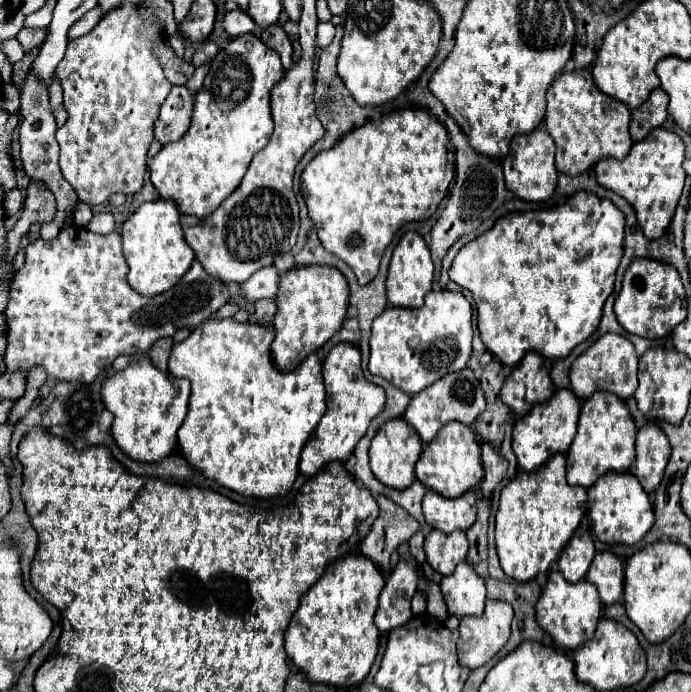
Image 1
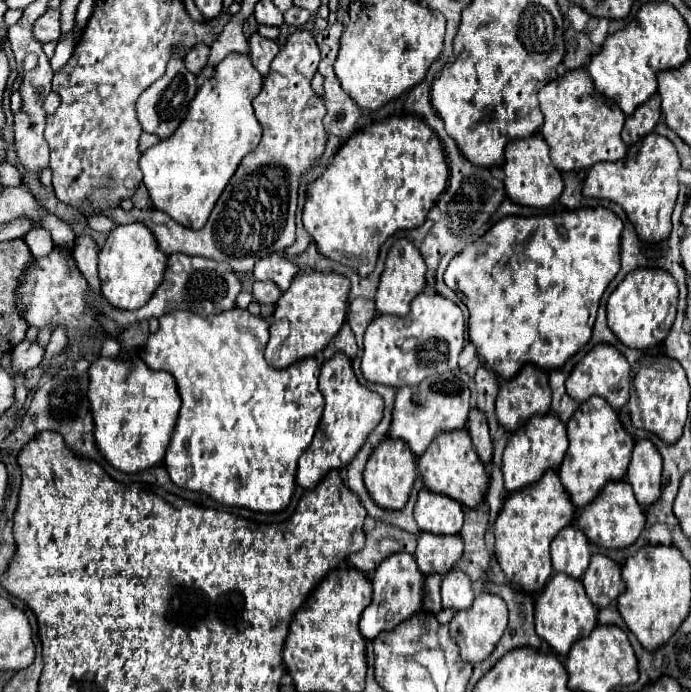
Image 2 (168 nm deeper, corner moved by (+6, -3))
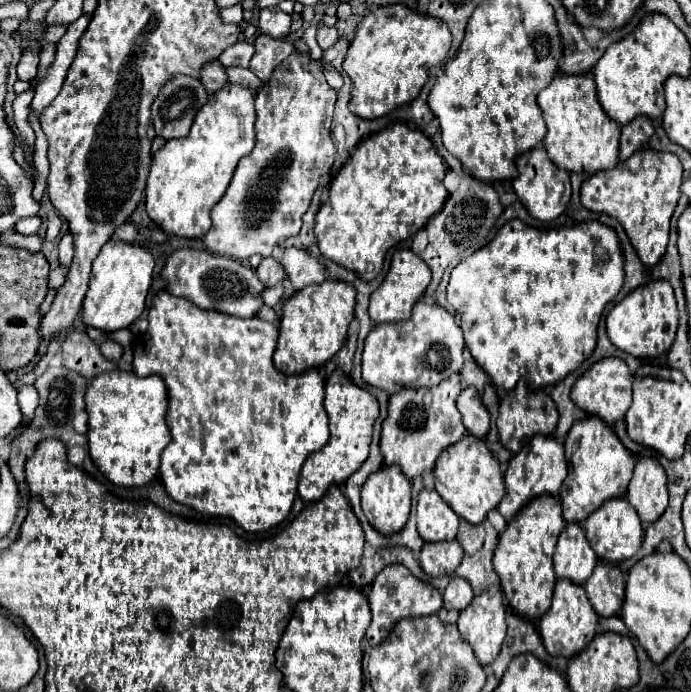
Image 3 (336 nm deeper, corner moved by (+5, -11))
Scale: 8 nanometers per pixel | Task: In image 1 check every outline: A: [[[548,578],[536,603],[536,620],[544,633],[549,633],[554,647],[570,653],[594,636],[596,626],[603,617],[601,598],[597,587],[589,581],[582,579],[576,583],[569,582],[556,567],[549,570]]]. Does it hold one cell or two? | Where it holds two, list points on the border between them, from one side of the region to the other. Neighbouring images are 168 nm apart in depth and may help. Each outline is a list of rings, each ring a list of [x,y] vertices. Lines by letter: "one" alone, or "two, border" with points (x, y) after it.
A: one

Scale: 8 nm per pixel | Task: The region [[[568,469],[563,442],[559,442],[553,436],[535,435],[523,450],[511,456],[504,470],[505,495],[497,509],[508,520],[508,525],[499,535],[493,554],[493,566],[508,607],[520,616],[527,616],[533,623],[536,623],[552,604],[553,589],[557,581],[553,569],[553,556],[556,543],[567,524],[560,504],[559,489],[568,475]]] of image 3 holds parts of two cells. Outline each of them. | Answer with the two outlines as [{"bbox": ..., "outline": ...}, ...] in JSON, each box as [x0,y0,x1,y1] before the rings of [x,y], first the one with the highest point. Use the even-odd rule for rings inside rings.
[{"bbox":[497,435,568,521],"outline":[[[535,435],[523,450],[513,454],[507,462],[507,468],[504,470],[505,495],[497,506],[498,511],[509,521],[523,504],[536,496],[546,493],[559,496],[559,489],[568,475],[568,469],[563,442],[553,436]]]},{"bbox":[493,493,566,623],"outline":[[[546,493],[523,504],[499,535],[493,554],[493,566],[498,574],[504,598],[509,608],[520,616],[527,616],[533,623],[551,607],[557,581],[553,556],[566,524],[559,496]]]}]

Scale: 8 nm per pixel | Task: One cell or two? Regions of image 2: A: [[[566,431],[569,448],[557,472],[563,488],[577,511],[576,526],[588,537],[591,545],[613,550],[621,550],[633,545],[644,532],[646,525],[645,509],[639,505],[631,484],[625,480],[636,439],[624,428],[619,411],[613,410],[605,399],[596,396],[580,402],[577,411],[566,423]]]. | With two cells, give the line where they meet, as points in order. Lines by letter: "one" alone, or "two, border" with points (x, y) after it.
A: two, border (624, 479), (609, 481), (594, 499), (577, 511)

